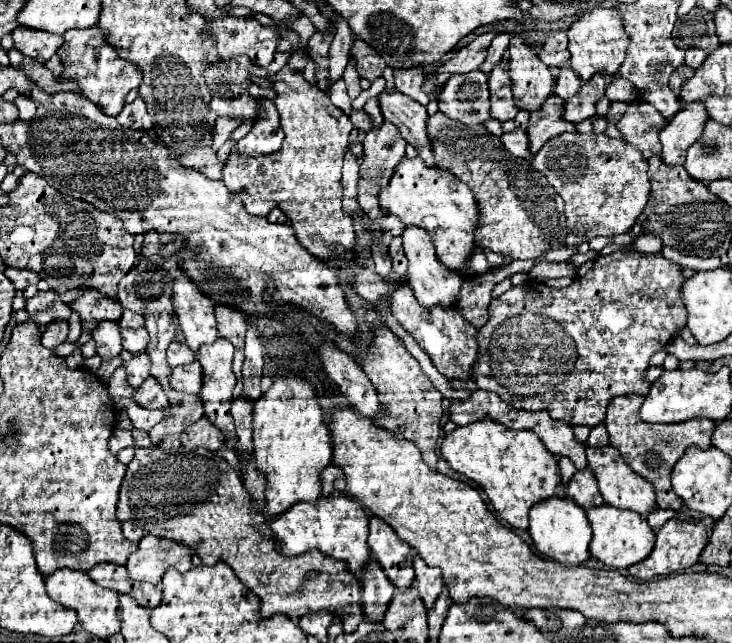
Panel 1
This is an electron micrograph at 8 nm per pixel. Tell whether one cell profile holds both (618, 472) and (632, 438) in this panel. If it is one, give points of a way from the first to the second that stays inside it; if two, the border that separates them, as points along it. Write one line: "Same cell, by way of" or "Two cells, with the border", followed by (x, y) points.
Two cells, with the border (610, 444), (620, 451), (624, 460), (634, 472), (643, 476), (646, 480), (652, 481), (659, 509)

